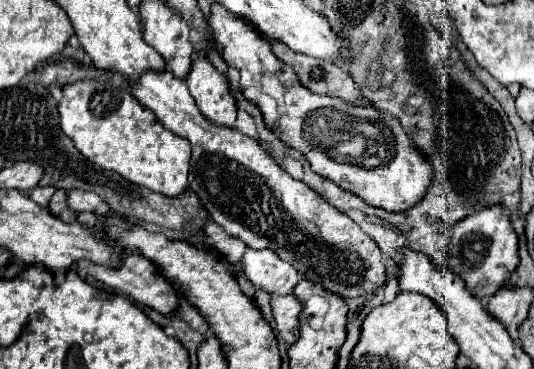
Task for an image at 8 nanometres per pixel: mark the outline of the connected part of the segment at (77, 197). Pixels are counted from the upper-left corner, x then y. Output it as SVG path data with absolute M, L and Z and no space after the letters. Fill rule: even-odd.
M69 190L67 202L71 210L75 212L97 212L97 214L109 214L111 208L107 202L103 202L101 196L87 190Z

